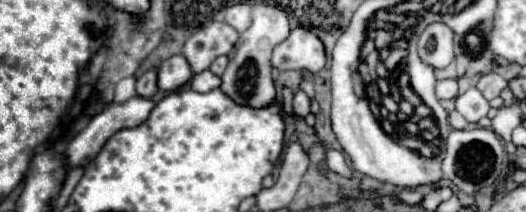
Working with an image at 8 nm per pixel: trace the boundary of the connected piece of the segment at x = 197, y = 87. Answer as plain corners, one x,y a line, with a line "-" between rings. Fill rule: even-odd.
205,70
191,80
191,88
195,92
211,92
213,88
219,88
219,84
221,84
221,78
215,76
211,70

